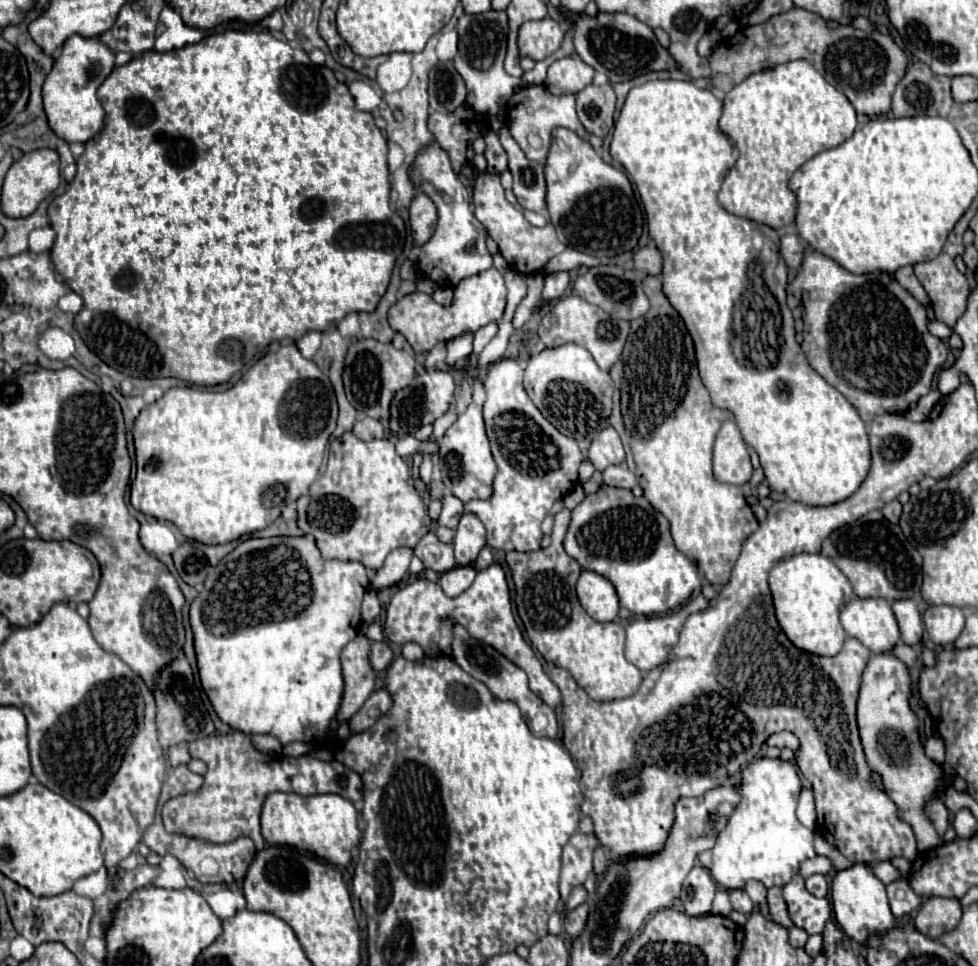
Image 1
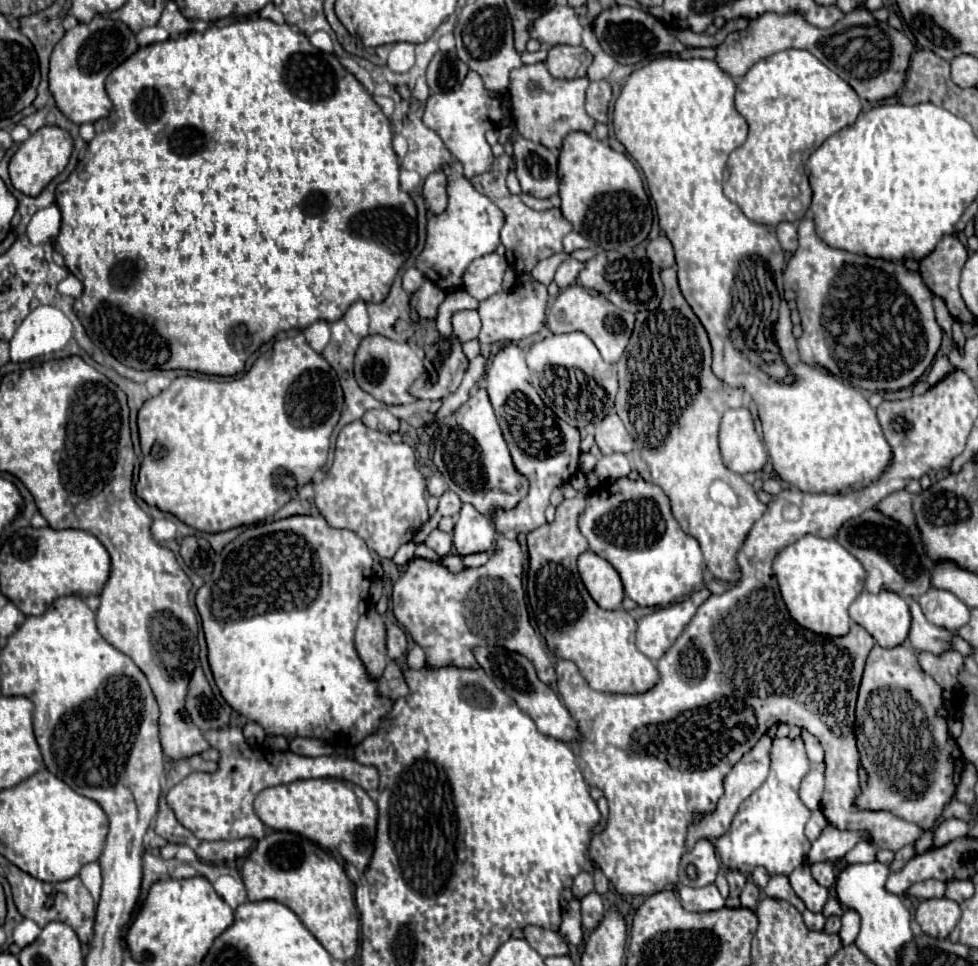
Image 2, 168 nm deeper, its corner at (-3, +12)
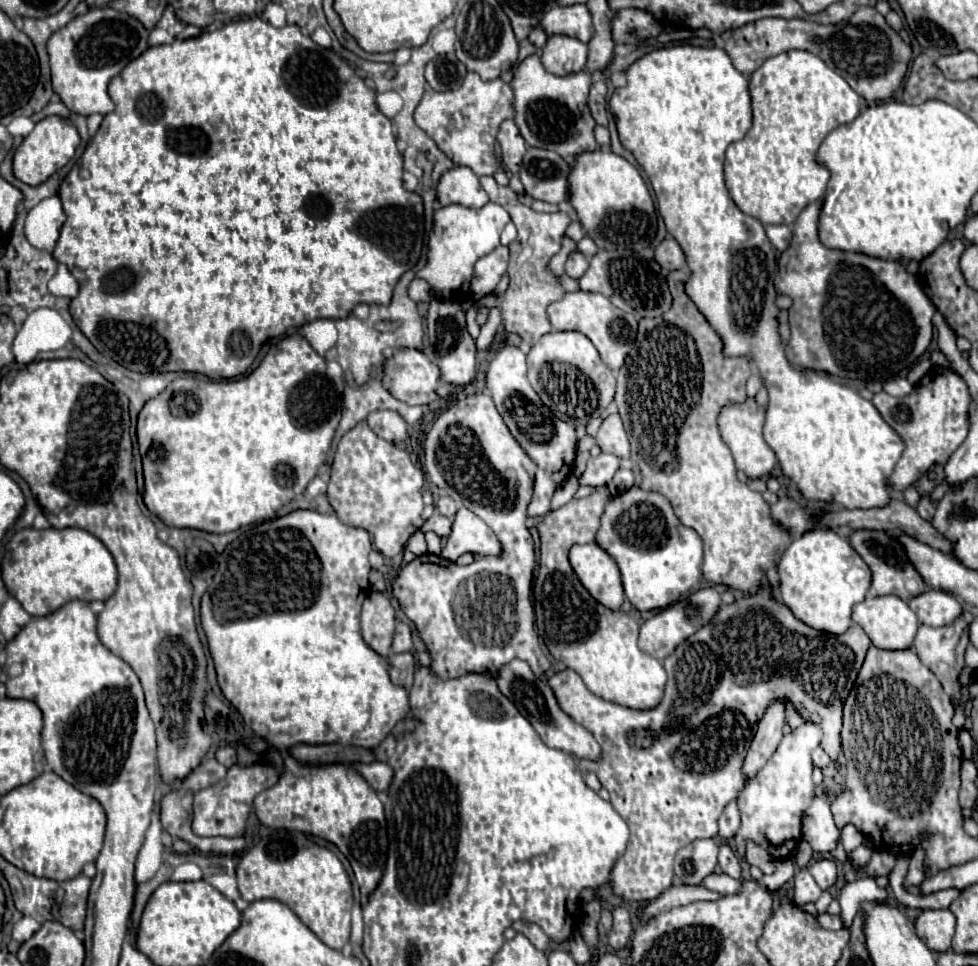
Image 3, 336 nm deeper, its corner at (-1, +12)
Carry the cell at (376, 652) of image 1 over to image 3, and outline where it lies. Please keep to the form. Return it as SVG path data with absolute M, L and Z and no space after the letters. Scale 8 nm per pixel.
M404 622L396 624L392 650L394 652L410 652L412 650L412 630L410 630L408 624L404 624Z

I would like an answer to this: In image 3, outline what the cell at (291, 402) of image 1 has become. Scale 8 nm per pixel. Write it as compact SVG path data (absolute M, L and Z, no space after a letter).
M294 332L286 338L282 338L278 344L274 344L268 350L268 354L264 356L264 360L260 362L260 366L252 374L248 374L240 380L214 382L214 380L200 380L194 376L176 378L166 386L164 392L160 392L156 398L148 400L146 406L142 408L142 412L138 414L136 436L138 436L142 464L144 464L144 504L166 526L196 528L196 530L204 530L204 532L212 532L212 534L224 534L224 532L238 530L240 526L272 520L272 518L276 518L276 512L284 504L288 504L294 496L302 494L306 490L306 486L310 484L310 480L318 474L318 468L324 464L326 452L328 452L334 432L338 428L340 410L342 410L342 398L340 398L340 392L336 390L336 386L330 384L330 380L326 376L326 360L298 332Z

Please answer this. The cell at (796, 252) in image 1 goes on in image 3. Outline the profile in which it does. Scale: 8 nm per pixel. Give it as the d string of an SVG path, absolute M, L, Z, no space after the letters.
M770 224L764 228L766 230L766 236L770 238L772 246L778 250L778 252L784 252L790 244L790 238L792 238L792 230L786 226L786 224Z

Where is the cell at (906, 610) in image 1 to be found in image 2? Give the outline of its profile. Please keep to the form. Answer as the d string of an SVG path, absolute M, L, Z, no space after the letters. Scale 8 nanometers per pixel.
M910 602L910 612L912 612L912 626L910 626L910 634L908 640L914 646L914 650L918 652L932 652L932 654L942 654L946 650L950 650L950 632L946 628L938 628L934 624L930 624L918 602Z

